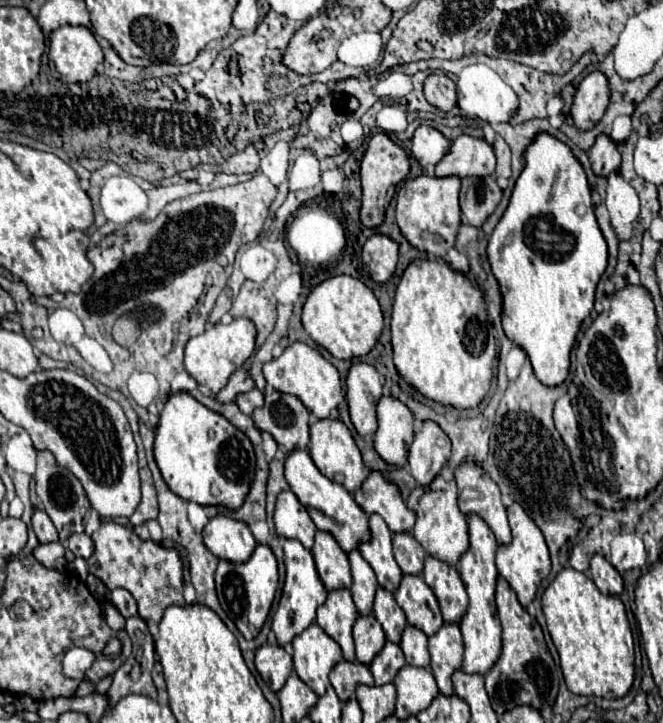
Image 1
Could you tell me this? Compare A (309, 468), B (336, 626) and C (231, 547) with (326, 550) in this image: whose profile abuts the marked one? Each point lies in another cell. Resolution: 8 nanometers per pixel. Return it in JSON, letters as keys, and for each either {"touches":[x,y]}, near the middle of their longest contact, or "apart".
{"A":{"touches":[335,539]},"B":{"touches":[339,587]},"C":"apart"}

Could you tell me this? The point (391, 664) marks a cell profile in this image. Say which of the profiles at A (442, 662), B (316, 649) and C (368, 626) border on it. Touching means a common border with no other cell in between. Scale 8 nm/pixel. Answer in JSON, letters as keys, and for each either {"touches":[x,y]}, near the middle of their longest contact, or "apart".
{"A":"apart","B":"apart","C":{"touches":[378,651]}}

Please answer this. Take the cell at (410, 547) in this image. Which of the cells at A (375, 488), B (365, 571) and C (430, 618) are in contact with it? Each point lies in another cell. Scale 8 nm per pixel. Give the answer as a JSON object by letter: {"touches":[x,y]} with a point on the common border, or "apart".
{"A":{"touches":[402,531]},"B":"apart","C":{"touches":[411,574]}}

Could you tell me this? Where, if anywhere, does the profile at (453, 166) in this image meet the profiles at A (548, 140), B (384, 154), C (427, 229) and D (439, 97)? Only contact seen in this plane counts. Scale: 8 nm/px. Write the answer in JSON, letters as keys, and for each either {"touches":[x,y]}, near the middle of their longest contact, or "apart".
{"A":"apart","B":"apart","C":{"touches":[446,176]},"D":"apart"}

